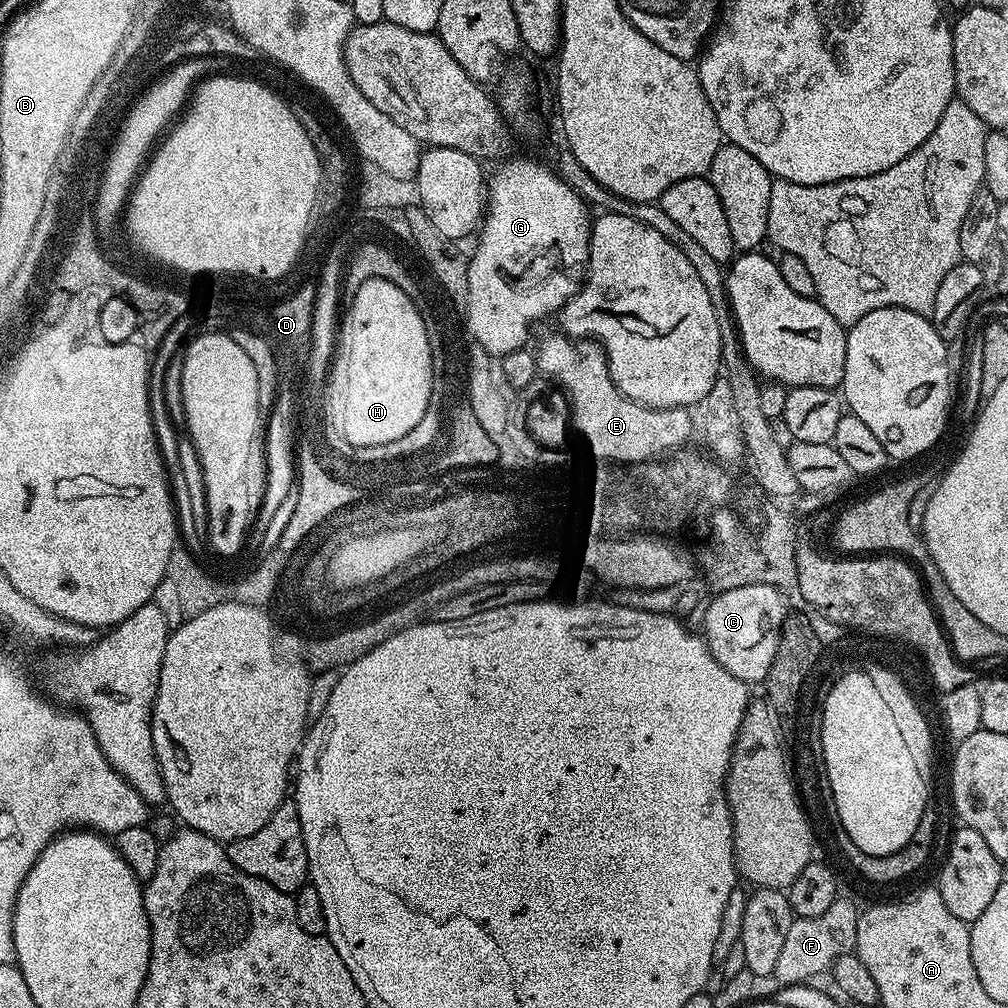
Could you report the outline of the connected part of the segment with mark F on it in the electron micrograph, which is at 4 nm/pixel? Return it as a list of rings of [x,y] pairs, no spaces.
[[[837,898],[830,910],[818,914],[818,918],[793,919],[790,930],[786,930],[782,950],[778,953],[775,979],[780,979],[786,986],[793,986],[815,981],[815,976],[823,972],[825,975],[838,958],[849,955],[855,949],[859,921],[858,908],[844,898]]]

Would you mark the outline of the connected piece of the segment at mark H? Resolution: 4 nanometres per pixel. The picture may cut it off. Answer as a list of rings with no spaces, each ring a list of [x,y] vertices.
[[[382,278],[362,282],[358,294],[354,294],[354,302],[347,305],[346,311],[348,321],[345,319],[342,324],[343,335],[348,335],[348,357],[344,360],[344,404],[342,400],[345,440],[356,449],[394,442],[394,438],[410,434],[429,408],[432,368],[426,326],[414,302],[394,286],[394,282]]]

